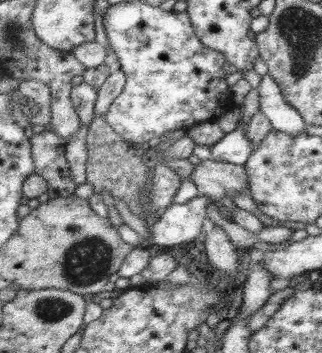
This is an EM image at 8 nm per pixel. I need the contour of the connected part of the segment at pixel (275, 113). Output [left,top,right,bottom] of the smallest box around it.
[257,73,305,135]

